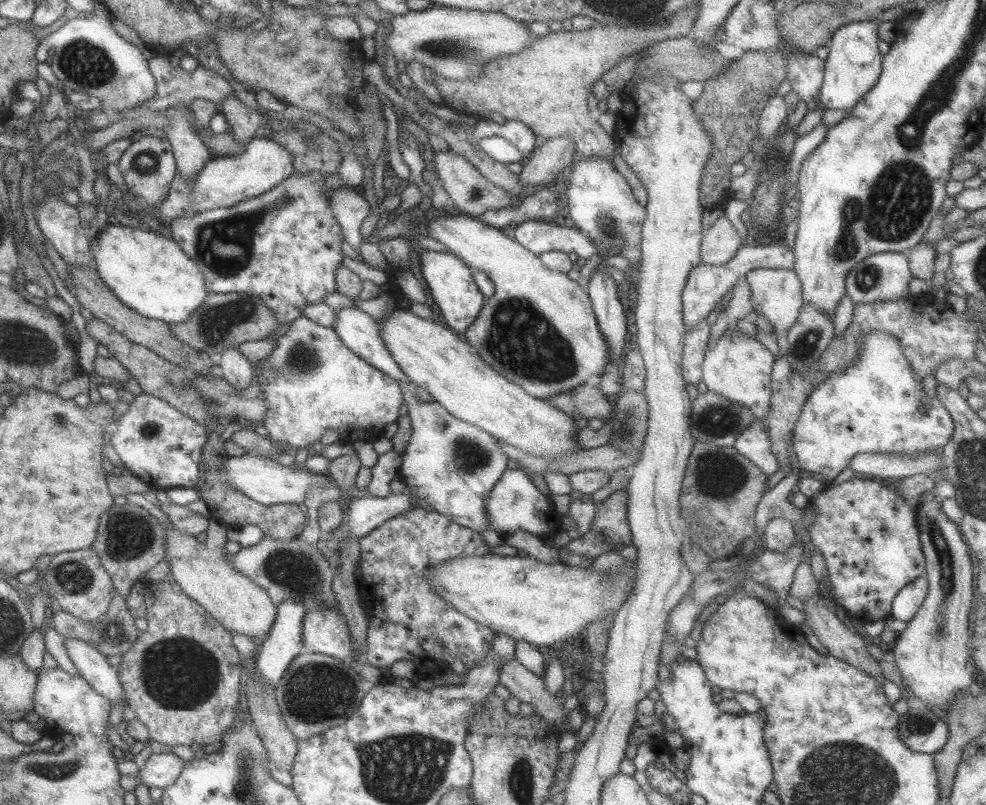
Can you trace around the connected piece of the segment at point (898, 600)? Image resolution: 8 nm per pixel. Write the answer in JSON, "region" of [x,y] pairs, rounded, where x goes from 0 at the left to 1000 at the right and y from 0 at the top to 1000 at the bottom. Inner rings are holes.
{"region":[[[934,713],[914,730],[906,742],[902,764],[916,773],[924,770],[938,743],[940,724],[938,714]]]}

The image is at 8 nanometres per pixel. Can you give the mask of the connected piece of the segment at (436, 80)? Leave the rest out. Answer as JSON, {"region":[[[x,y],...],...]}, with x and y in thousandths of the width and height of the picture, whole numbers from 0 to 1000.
{"region":[[[707,2],[704,6],[705,7],[703,7],[703,10],[693,10],[693,12],[685,15],[685,17],[681,20],[681,25],[678,25],[678,27],[672,27],[672,30],[662,30],[662,32],[656,32],[656,35],[644,35],[644,32],[632,32],[632,30],[612,30],[612,27],[604,27],[602,32],[595,35],[595,37],[580,36],[577,39],[557,39],[557,41],[553,42],[553,45],[545,43],[532,60],[529,60],[527,63],[516,66],[515,68],[497,75],[494,80],[489,82],[489,93],[487,96],[481,97],[480,99],[474,98],[473,101],[465,101],[451,97],[446,92],[438,89],[438,104],[443,111],[443,114],[445,114],[445,119],[447,120],[450,130],[462,137],[463,139],[470,139],[473,143],[481,145],[483,149],[494,147],[497,139],[504,139],[504,142],[507,142],[512,149],[525,149],[526,152],[529,152],[539,164],[541,164],[543,169],[551,169],[551,171],[554,173],[565,169],[574,169],[579,176],[581,176],[583,183],[583,194],[585,196],[610,198],[621,202],[622,194],[620,193],[622,193],[625,181],[623,173],[616,168],[612,160],[610,160],[604,148],[601,148],[599,139],[595,135],[595,119],[599,116],[599,106],[620,83],[626,81],[626,78],[633,72],[648,65],[650,60],[655,60],[655,57],[660,57],[663,52],[668,52],[674,48],[687,48],[691,45],[701,46],[703,43],[701,40],[701,36],[703,36],[703,26],[705,26],[705,21],[707,21],[707,9],[709,9],[710,5]]]}

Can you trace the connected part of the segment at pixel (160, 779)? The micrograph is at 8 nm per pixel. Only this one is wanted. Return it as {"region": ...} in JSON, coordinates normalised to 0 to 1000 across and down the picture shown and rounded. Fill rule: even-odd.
{"region":[[[153,935],[140,954],[140,966],[150,979],[166,980],[176,970],[186,948],[175,935]]]}

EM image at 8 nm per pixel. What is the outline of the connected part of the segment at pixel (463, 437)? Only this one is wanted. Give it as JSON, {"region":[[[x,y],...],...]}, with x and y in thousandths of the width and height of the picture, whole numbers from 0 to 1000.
{"region":[[[404,475],[404,477],[407,491],[409,491],[409,499],[413,506],[413,516],[417,523],[417,542],[415,542],[415,548],[407,563],[408,573],[403,581],[403,591],[408,595],[420,617],[429,621],[455,646],[484,661],[496,657],[493,641],[491,641],[492,621],[495,621],[500,601],[514,583],[515,571],[509,558],[504,554],[504,547],[501,547],[494,537],[455,516],[455,512],[452,512],[451,507],[443,499],[425,497],[418,476]]]}

